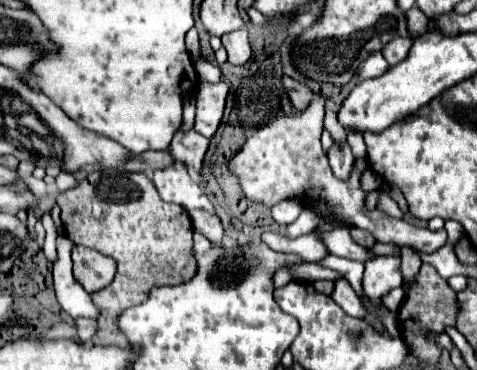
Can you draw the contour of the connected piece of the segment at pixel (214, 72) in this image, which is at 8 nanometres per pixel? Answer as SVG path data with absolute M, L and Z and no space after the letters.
M195 57L193 65L195 65L195 71L197 71L197 75L199 75L201 81L207 81L207 83L219 83L221 81L219 67L211 65L205 57Z

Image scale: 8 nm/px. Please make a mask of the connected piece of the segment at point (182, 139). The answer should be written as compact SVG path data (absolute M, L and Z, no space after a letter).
M177 131L171 141L171 155L175 161L187 163L199 173L207 147L209 139L201 137L197 131Z

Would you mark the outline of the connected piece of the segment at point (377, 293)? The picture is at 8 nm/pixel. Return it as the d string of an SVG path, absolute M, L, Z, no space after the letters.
M381 255L373 257L365 263L363 273L363 291L373 303L379 303L379 297L389 293L395 287L401 287L401 257L397 255Z

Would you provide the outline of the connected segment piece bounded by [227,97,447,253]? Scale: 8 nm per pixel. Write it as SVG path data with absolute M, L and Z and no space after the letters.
M315 97L301 115L277 117L247 137L241 151L227 163L229 171L239 179L245 197L255 203L263 203L265 207L273 207L283 199L299 197L319 217L325 217L333 223L343 223L347 227L365 229L375 237L377 243L391 243L399 247L409 245L423 253L435 253L441 249L447 243L445 229L421 229L403 219L393 219L383 211L369 211L365 207L367 193L361 189L361 175L367 169L365 159L355 159L349 179L343 181L333 175L319 141L321 115L325 115L325 99Z

